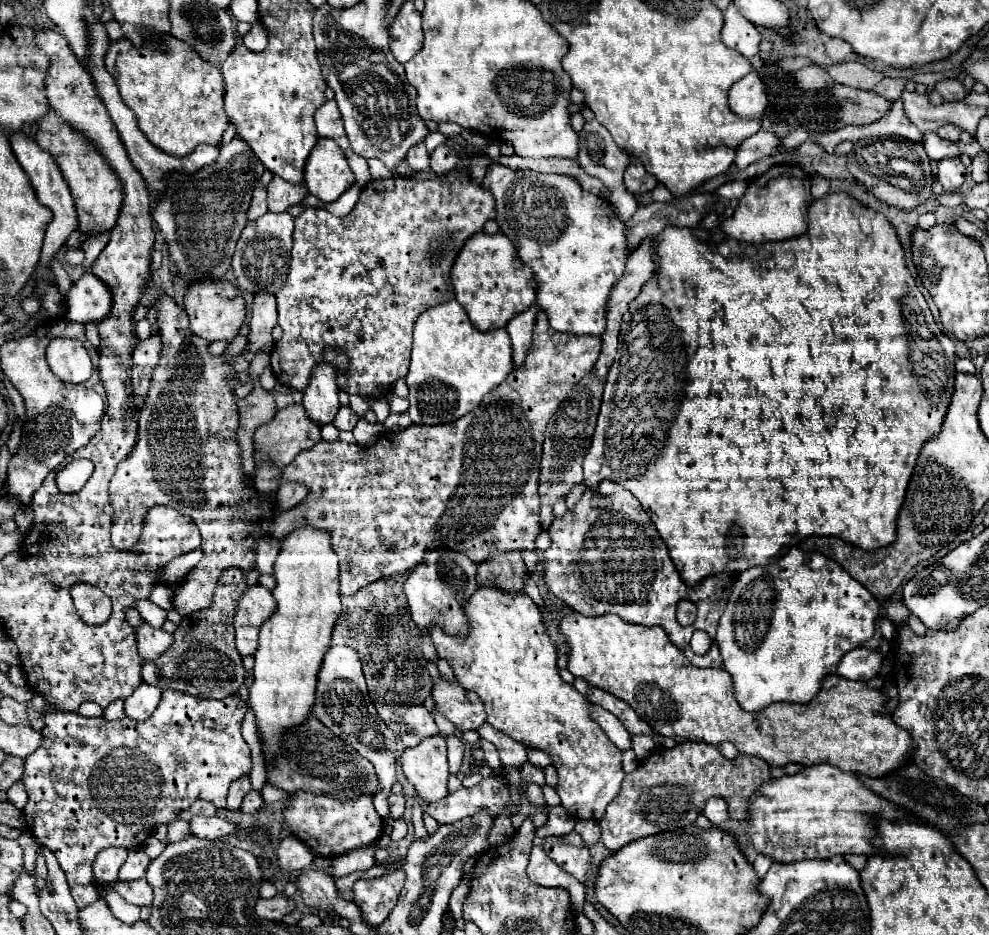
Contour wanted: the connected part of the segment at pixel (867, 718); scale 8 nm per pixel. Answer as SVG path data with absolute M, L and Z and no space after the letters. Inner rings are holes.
M578 612L566 614L560 624L562 634L570 644L570 662L568 670L584 678L590 686L606 690L620 700L628 702L636 714L654 728L660 736L672 738L674 742L704 742L704 744L720 744L732 742L740 754L750 754L766 760L770 766L786 766L790 762L802 766L814 764L832 764L840 770L864 774L870 778L878 778L890 774L892 770L902 768L914 752L914 744L910 734L904 728L898 728L892 716L886 712L888 698L876 690L868 688L866 682L848 680L842 676L828 676L822 684L822 690L810 704L786 704L776 702L770 708L760 712L744 712L734 694L732 694L732 678L726 670L710 670L696 668L682 656L682 652L670 642L662 628L642 628L636 624L622 622L618 616L582 616Z

